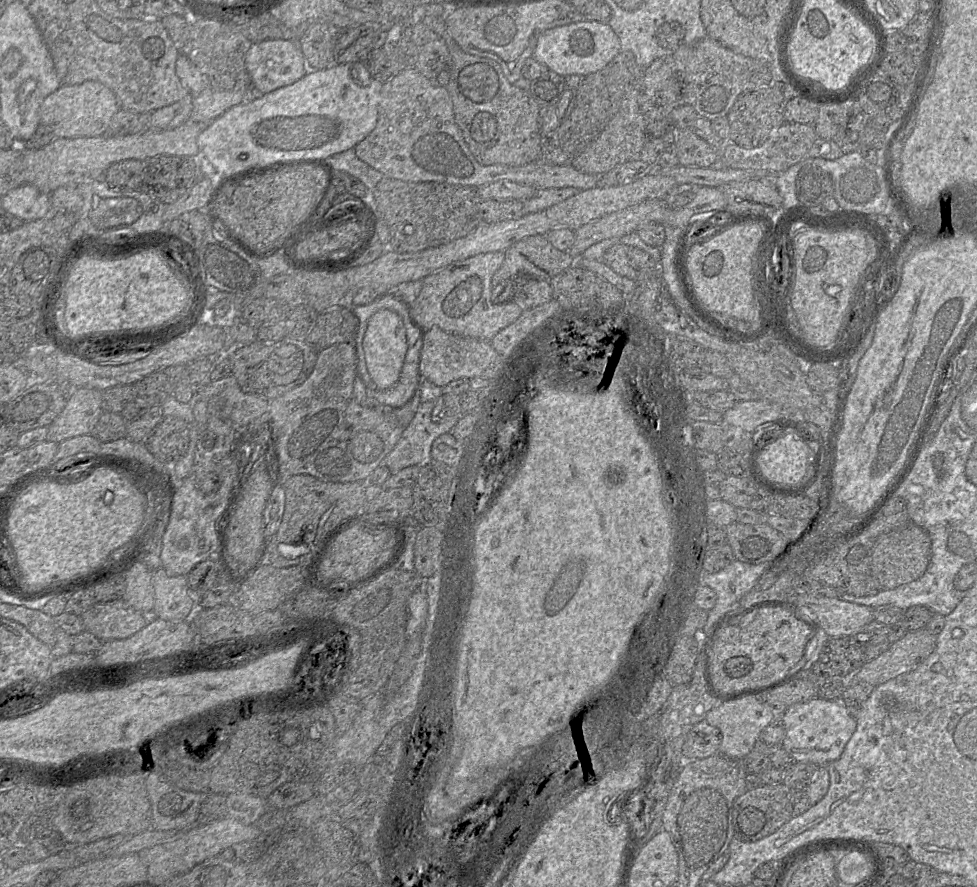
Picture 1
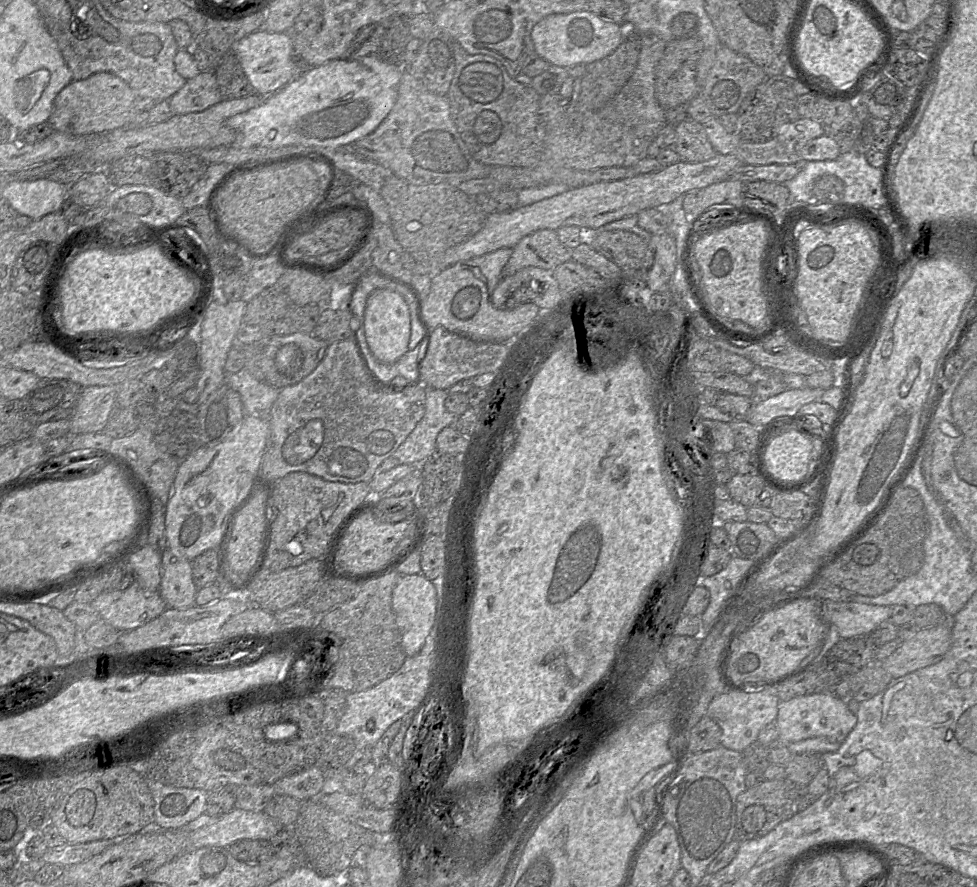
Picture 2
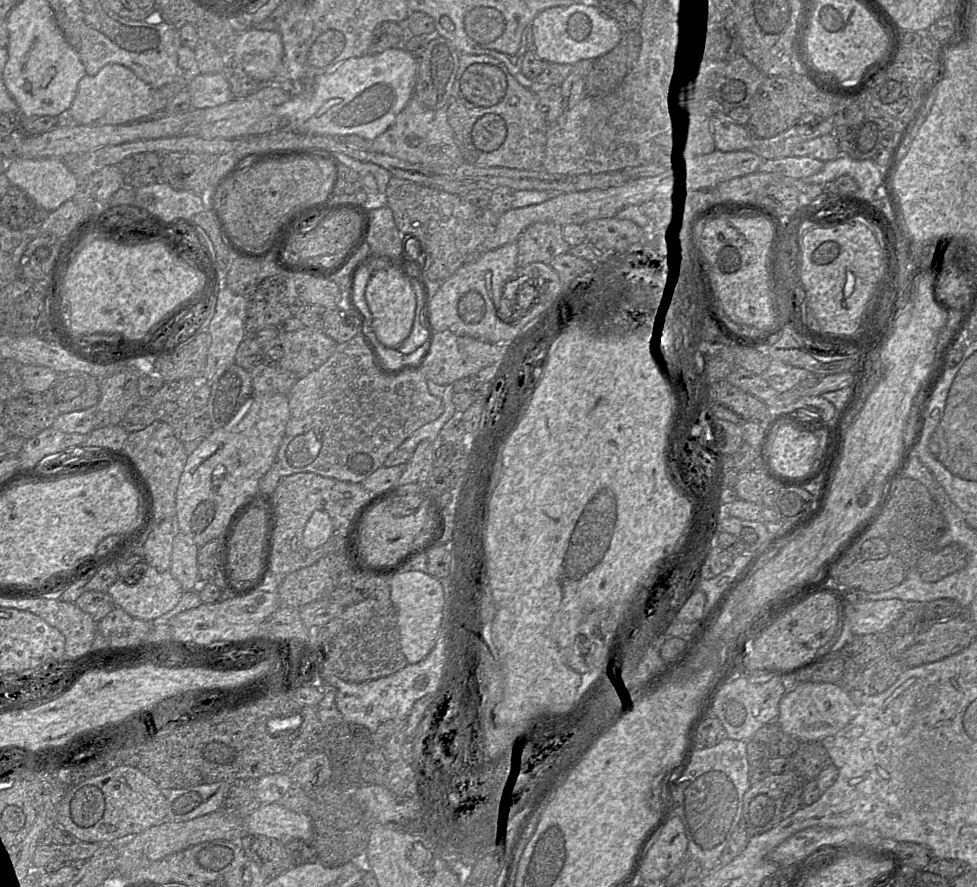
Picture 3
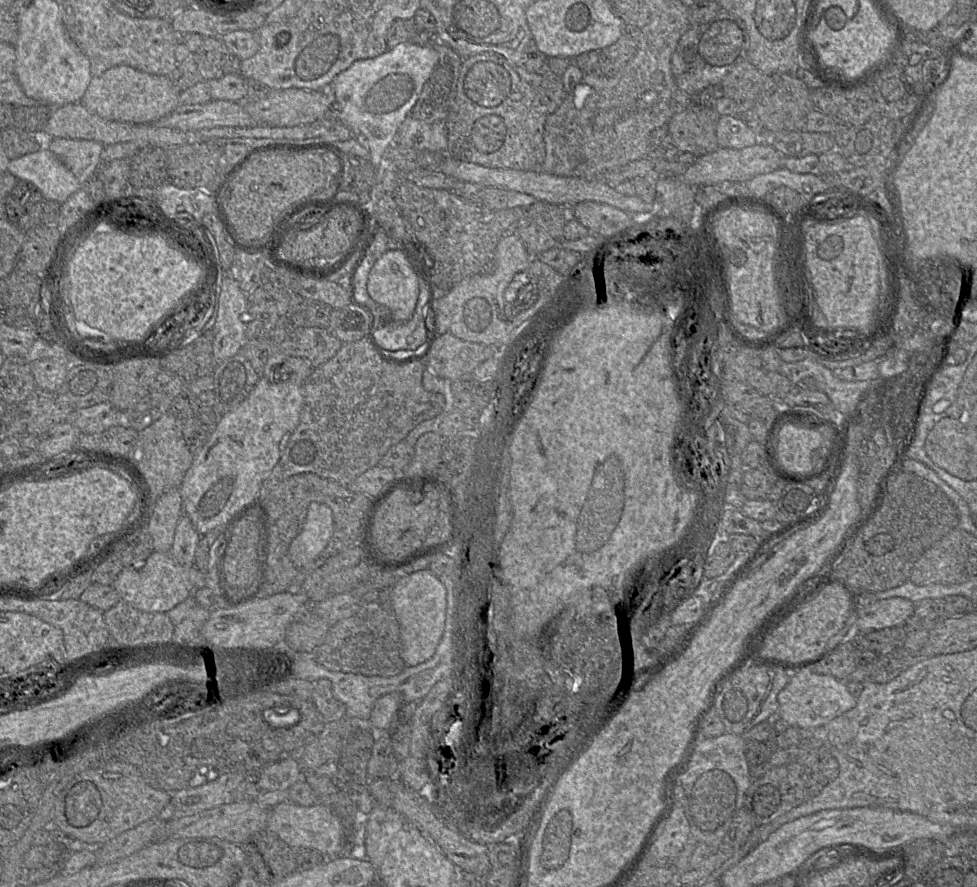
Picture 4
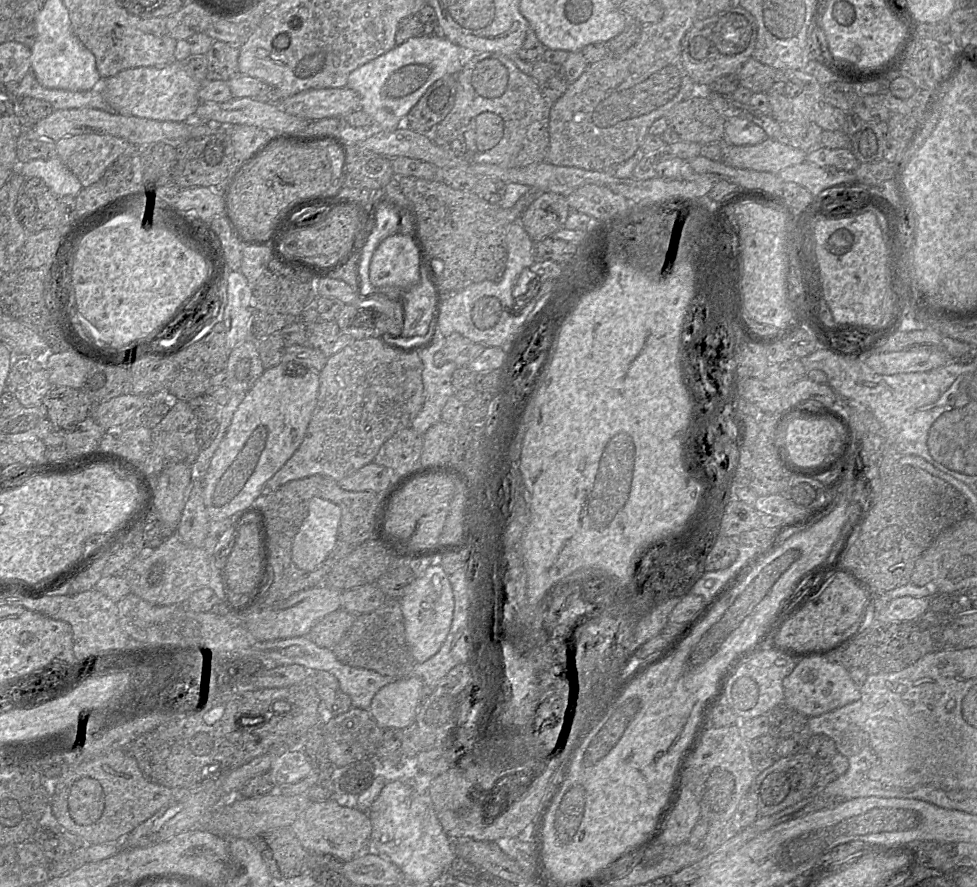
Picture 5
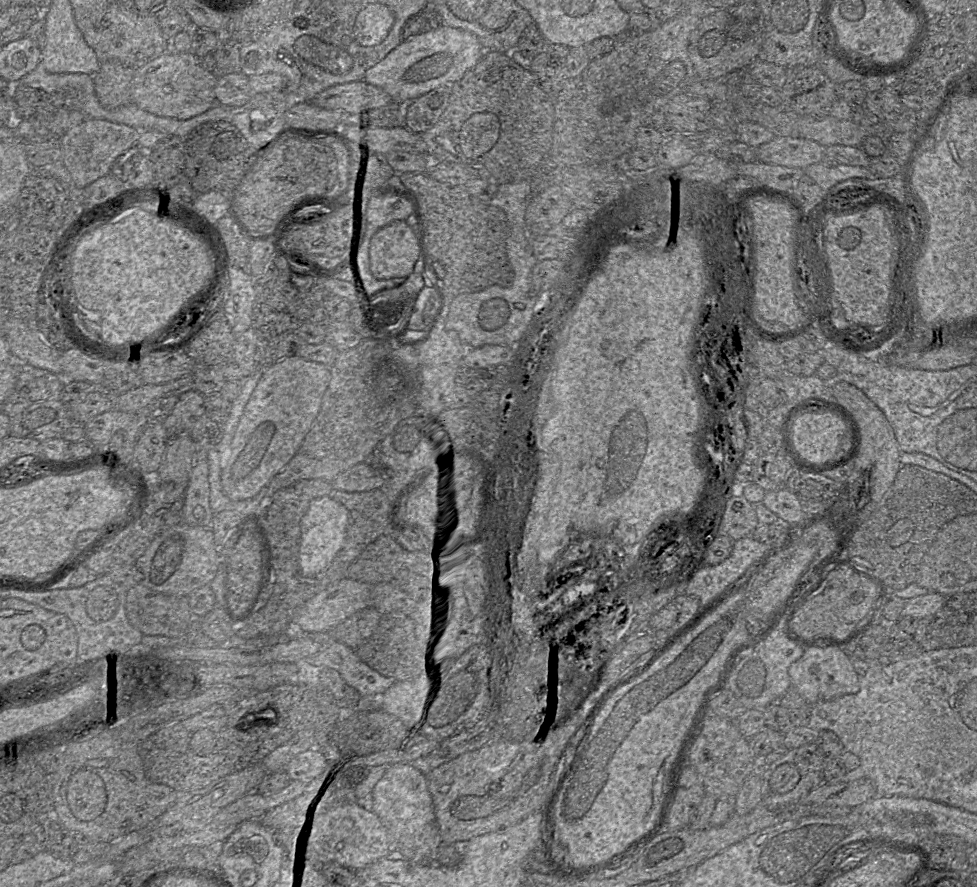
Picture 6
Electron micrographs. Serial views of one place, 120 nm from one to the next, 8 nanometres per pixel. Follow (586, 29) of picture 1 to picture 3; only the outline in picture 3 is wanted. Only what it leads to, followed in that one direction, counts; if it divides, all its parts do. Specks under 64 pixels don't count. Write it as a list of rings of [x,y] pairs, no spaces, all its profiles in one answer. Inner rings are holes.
[[[587,1],[569,6],[547,8],[532,21],[533,49],[547,63],[574,64],[582,59],[597,59],[612,50],[619,42],[623,31],[612,18],[604,15],[594,2]]]

